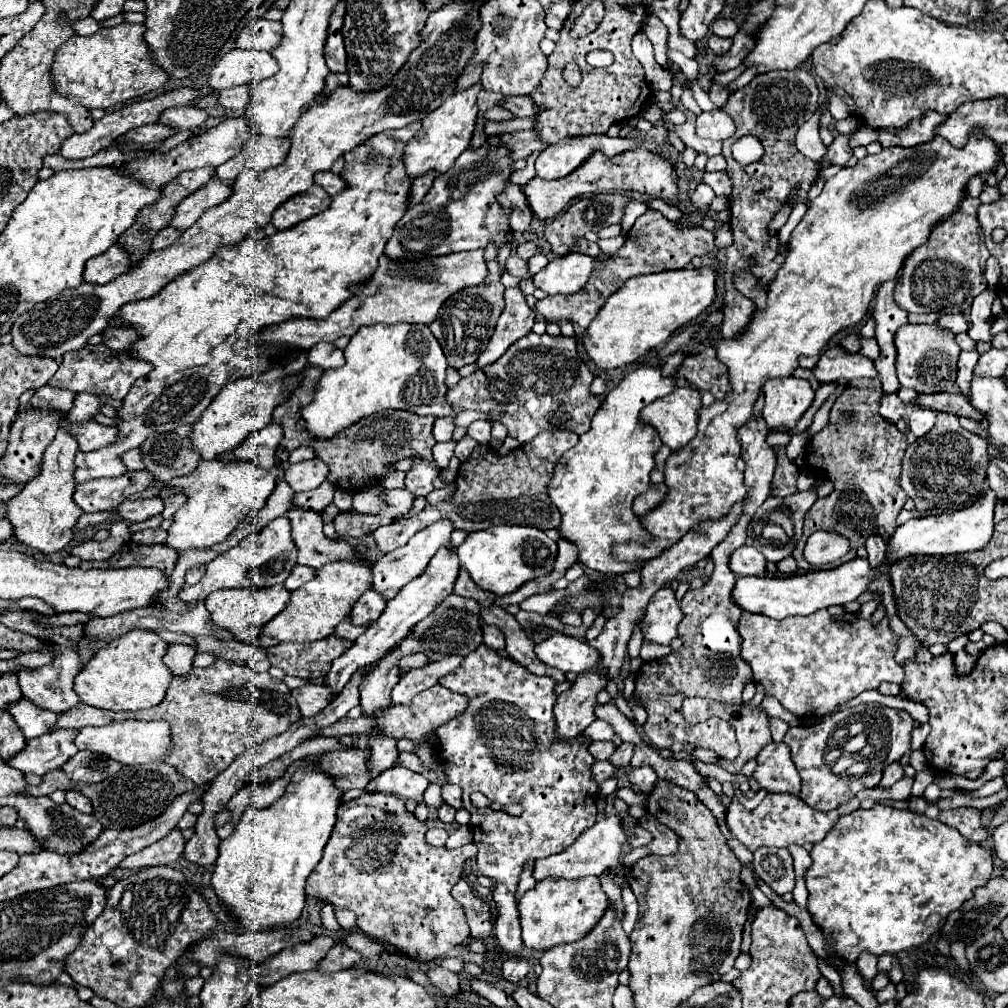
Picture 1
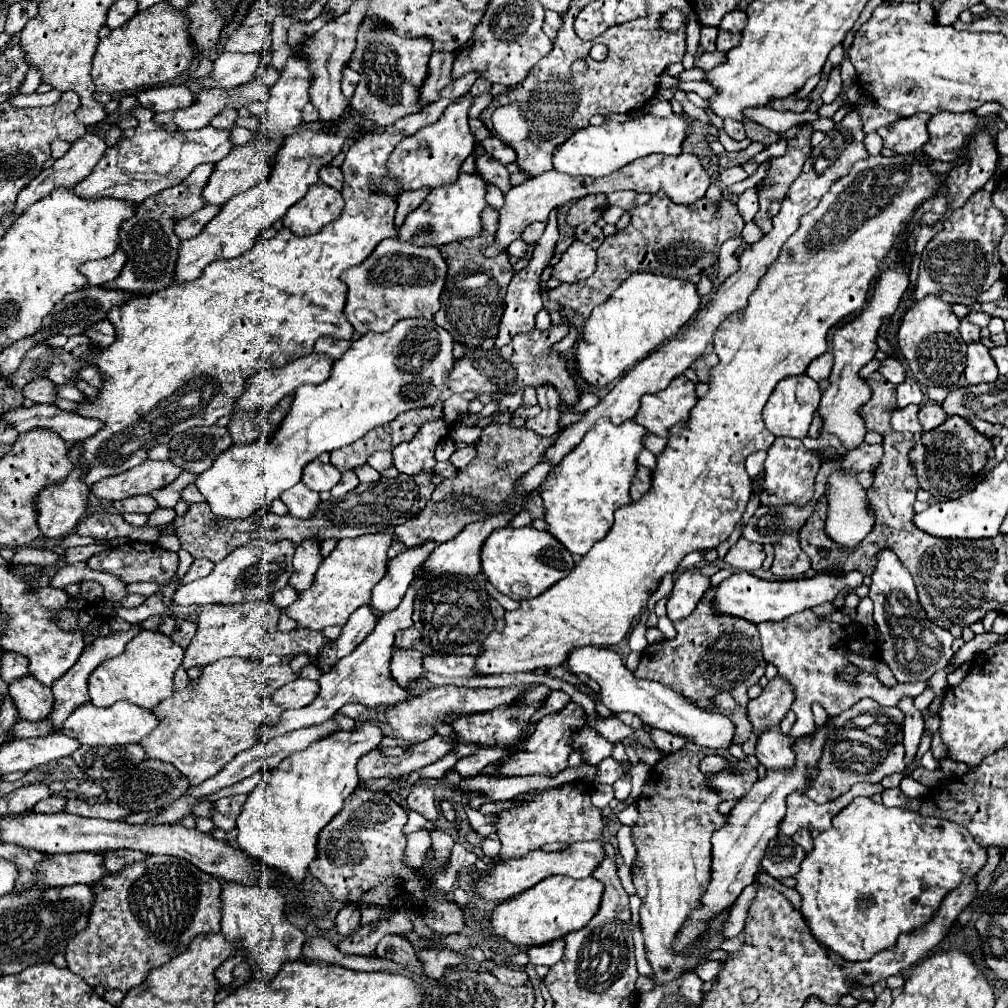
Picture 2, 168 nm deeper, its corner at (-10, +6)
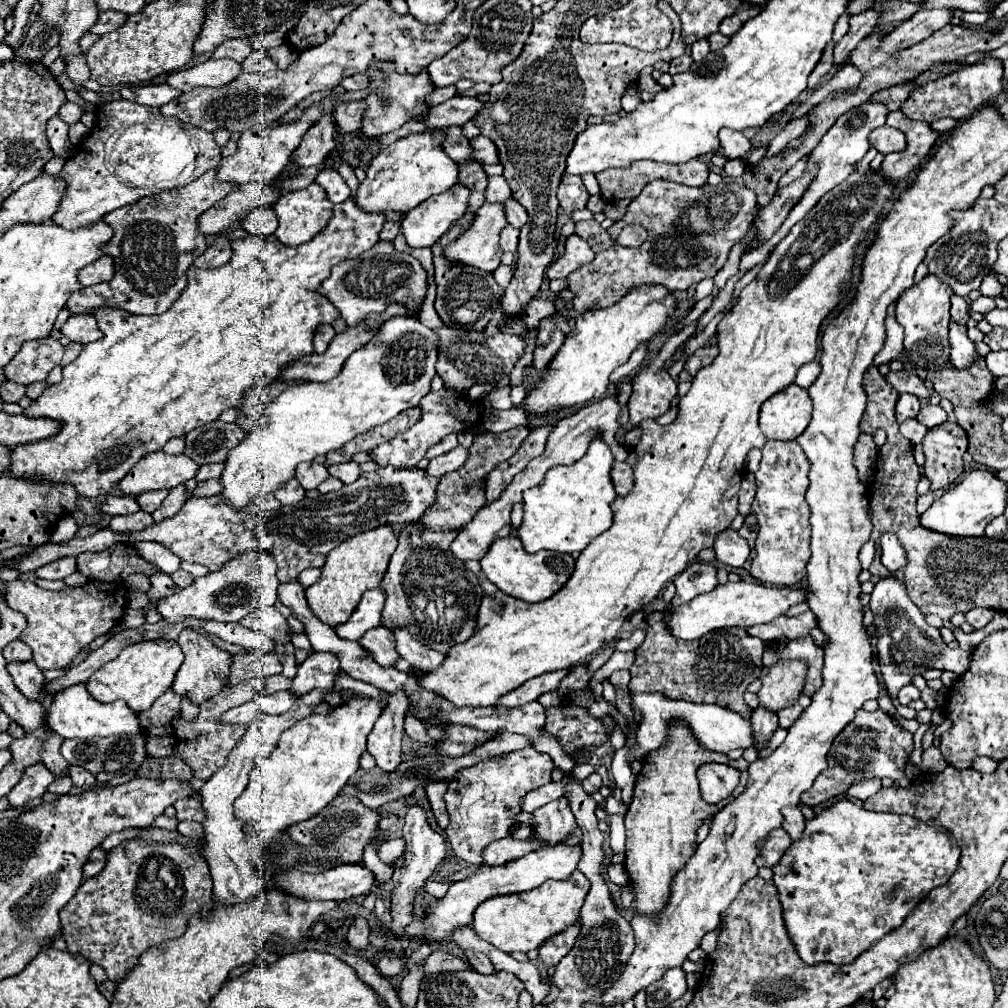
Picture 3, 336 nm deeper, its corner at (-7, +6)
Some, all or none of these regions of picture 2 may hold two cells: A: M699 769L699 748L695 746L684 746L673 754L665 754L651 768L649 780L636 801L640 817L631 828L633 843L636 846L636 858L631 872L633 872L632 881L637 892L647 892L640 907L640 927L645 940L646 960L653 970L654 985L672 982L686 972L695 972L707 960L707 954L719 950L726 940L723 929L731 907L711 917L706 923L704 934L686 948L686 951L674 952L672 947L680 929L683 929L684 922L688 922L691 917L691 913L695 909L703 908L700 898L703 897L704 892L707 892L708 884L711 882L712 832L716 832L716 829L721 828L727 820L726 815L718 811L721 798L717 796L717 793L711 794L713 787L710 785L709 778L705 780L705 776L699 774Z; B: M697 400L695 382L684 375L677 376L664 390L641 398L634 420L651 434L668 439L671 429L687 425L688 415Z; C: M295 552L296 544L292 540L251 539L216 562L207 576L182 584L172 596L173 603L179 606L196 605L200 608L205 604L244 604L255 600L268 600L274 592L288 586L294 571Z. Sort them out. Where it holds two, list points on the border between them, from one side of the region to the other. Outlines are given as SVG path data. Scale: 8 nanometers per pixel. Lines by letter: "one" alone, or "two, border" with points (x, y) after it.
A: one
B: one
C: one

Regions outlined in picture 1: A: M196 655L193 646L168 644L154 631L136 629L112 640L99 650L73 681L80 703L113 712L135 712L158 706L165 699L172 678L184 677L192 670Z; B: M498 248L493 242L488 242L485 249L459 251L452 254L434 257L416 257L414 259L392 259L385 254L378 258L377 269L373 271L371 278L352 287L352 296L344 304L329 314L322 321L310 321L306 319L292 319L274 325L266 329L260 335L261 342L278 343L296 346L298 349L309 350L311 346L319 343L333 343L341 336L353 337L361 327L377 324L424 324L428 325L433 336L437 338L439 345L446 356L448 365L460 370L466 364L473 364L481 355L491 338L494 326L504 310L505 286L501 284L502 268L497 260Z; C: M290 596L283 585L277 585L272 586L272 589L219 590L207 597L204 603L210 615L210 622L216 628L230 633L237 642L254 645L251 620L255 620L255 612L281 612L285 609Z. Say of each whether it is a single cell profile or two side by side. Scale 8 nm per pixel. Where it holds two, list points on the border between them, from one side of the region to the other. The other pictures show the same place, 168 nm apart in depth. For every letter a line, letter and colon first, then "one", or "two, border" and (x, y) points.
A: two, border (168, 644), (162, 657), (162, 662), (173, 677)
B: two, border (484, 249), (487, 272), (483, 281), (453, 293), (427, 324)
C: one

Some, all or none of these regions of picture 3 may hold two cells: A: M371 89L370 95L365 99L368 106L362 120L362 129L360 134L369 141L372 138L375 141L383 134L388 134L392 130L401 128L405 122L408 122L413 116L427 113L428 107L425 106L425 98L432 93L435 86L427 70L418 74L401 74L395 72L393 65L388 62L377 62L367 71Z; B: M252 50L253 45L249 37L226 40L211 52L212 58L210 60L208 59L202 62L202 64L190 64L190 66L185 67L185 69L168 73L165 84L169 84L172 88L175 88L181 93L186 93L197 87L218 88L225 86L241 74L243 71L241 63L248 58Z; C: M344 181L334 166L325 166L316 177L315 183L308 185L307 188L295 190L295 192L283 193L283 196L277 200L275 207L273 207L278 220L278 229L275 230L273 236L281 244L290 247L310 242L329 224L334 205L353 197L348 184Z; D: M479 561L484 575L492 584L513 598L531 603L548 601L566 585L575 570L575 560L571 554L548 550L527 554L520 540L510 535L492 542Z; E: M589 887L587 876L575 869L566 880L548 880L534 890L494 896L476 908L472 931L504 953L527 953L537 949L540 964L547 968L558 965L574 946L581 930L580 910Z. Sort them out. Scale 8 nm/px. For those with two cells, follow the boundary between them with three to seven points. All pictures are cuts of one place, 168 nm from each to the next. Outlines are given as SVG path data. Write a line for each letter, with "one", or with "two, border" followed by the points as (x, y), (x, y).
A: one
B: two, border (211, 59), (231, 58), (240, 63)
C: two, border (315, 183), (324, 190), (327, 197), (335, 204)
D: one
E: two, border (579, 919), (546, 939), (536, 948)

